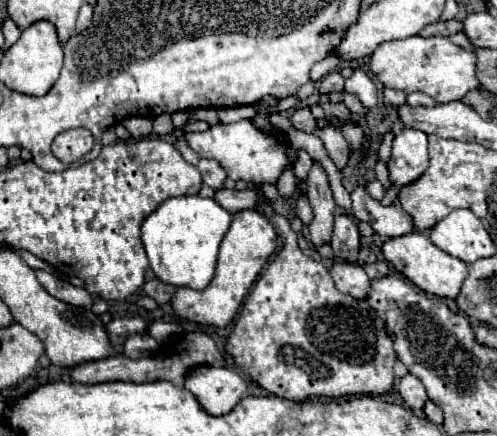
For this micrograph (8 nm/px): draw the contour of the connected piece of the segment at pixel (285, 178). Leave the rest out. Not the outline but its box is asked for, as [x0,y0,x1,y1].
[277,167,297,199]

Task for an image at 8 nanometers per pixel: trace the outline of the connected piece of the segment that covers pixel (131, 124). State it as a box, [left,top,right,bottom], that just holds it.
[123,117,153,139]

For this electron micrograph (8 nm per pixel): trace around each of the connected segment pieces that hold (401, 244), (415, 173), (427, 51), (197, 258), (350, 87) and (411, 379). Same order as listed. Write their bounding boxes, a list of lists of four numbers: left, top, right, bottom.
[[381,235,467,299],[381,129,429,205],[369,35,479,103],[141,195,231,289],[345,69,377,107],[399,375,427,409]]

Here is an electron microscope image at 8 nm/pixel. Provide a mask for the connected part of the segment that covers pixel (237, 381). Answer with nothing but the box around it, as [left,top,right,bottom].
[185,365,247,415]

